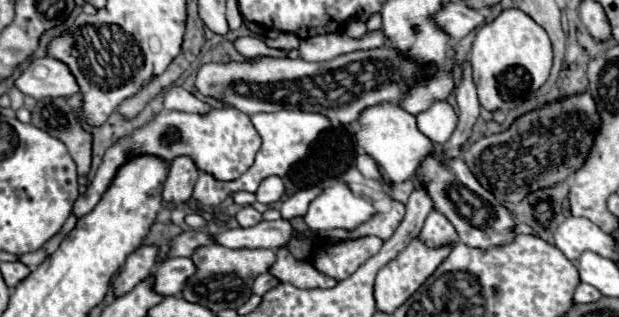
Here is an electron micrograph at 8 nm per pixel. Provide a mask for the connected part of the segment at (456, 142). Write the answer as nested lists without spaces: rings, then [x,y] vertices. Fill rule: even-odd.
[[[467,60],[463,64],[463,76],[455,88],[455,96],[457,96],[457,104],[459,104],[459,124],[451,136],[451,146],[447,148],[441,148],[441,152],[445,156],[461,156],[461,148],[463,144],[467,142],[469,134],[471,134],[471,128],[475,124],[475,120],[479,118],[479,100],[477,100],[477,90],[475,90],[475,84],[473,84],[473,70],[471,70],[471,62]]]

